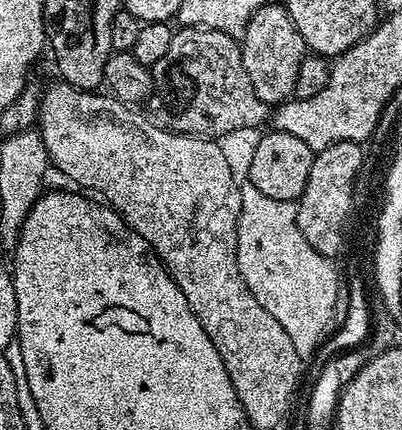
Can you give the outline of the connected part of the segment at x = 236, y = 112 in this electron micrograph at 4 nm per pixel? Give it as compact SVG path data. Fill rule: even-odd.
M180 27L169 42L165 58L153 68L163 66L169 68L171 86L183 86L183 92L191 92L183 94L183 133L187 136L223 138L219 136L268 123L269 106L257 98L253 82L249 82L243 49L236 37L212 28Z

